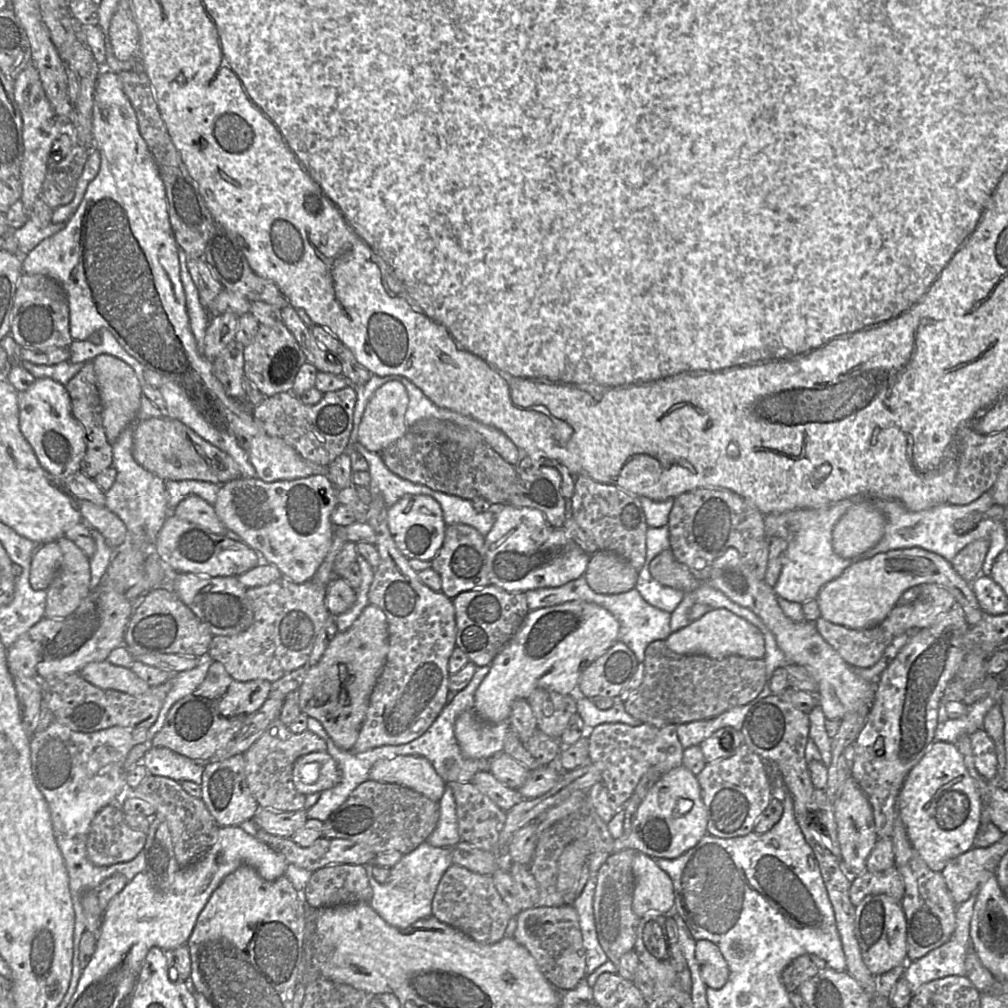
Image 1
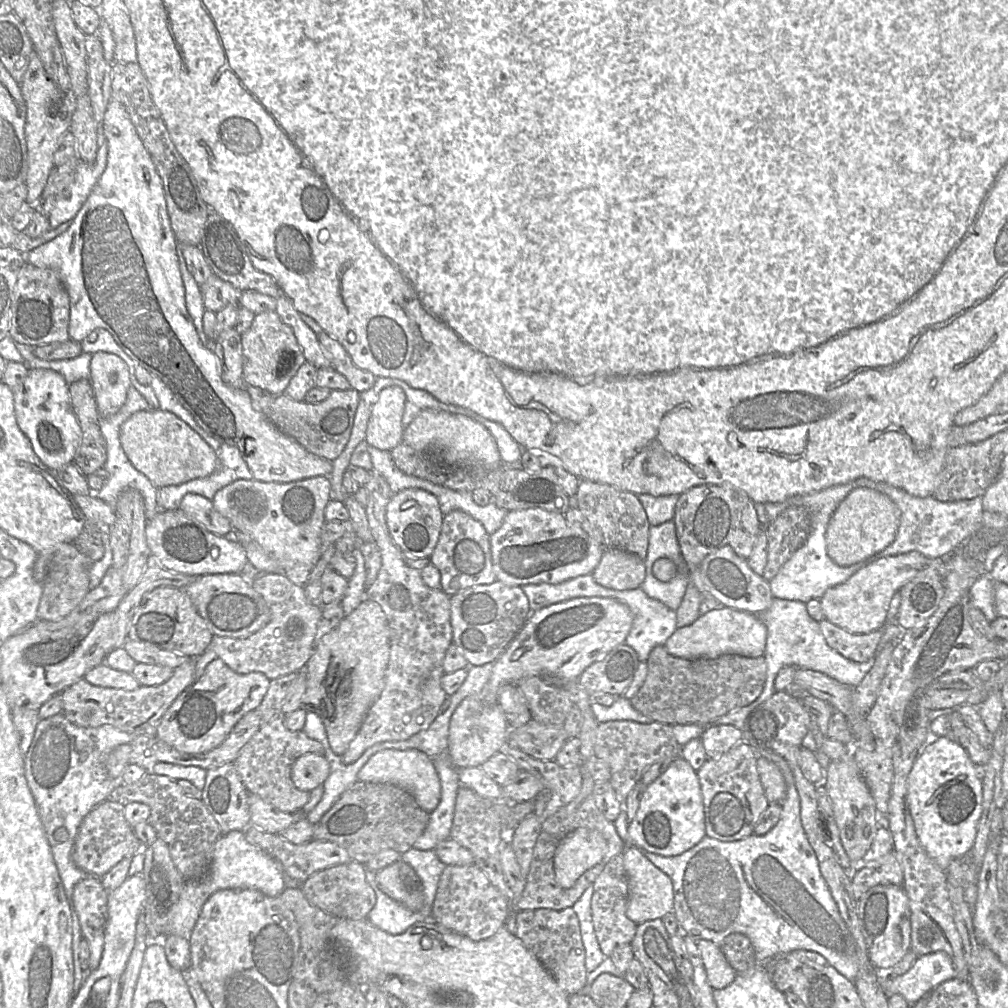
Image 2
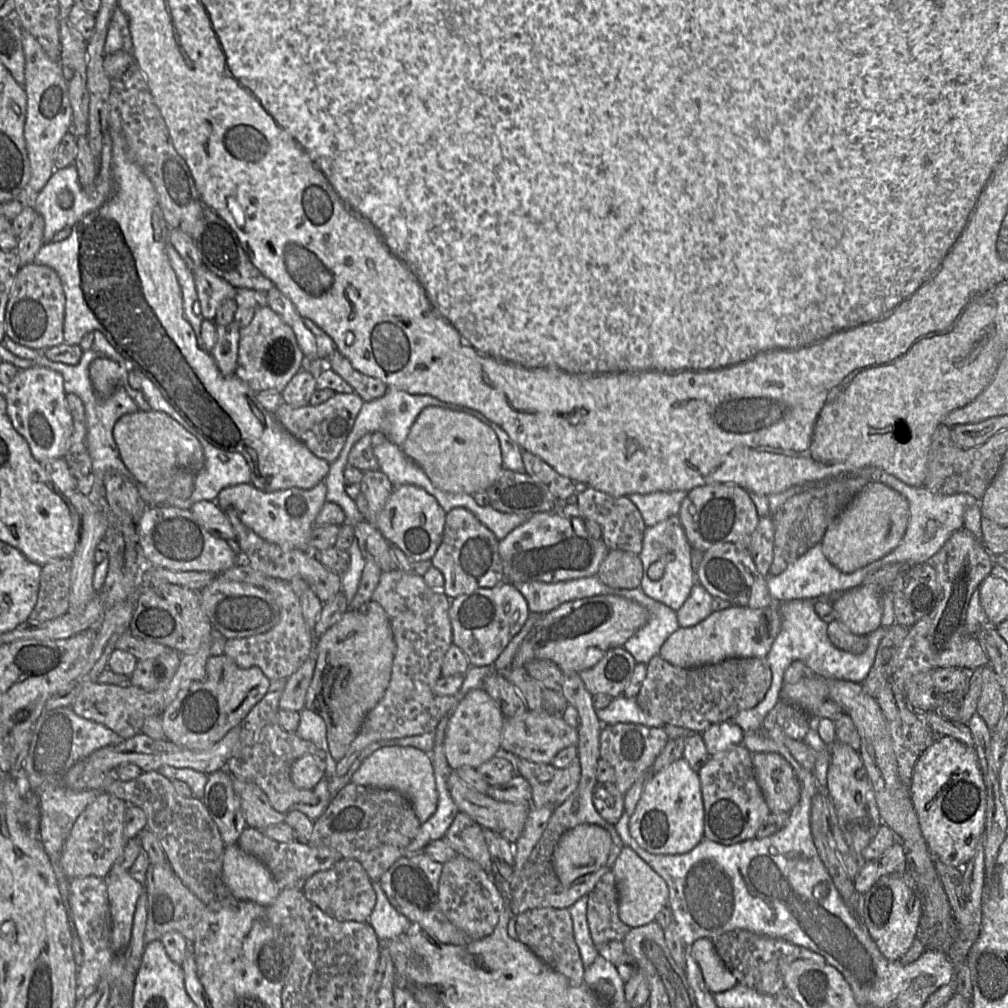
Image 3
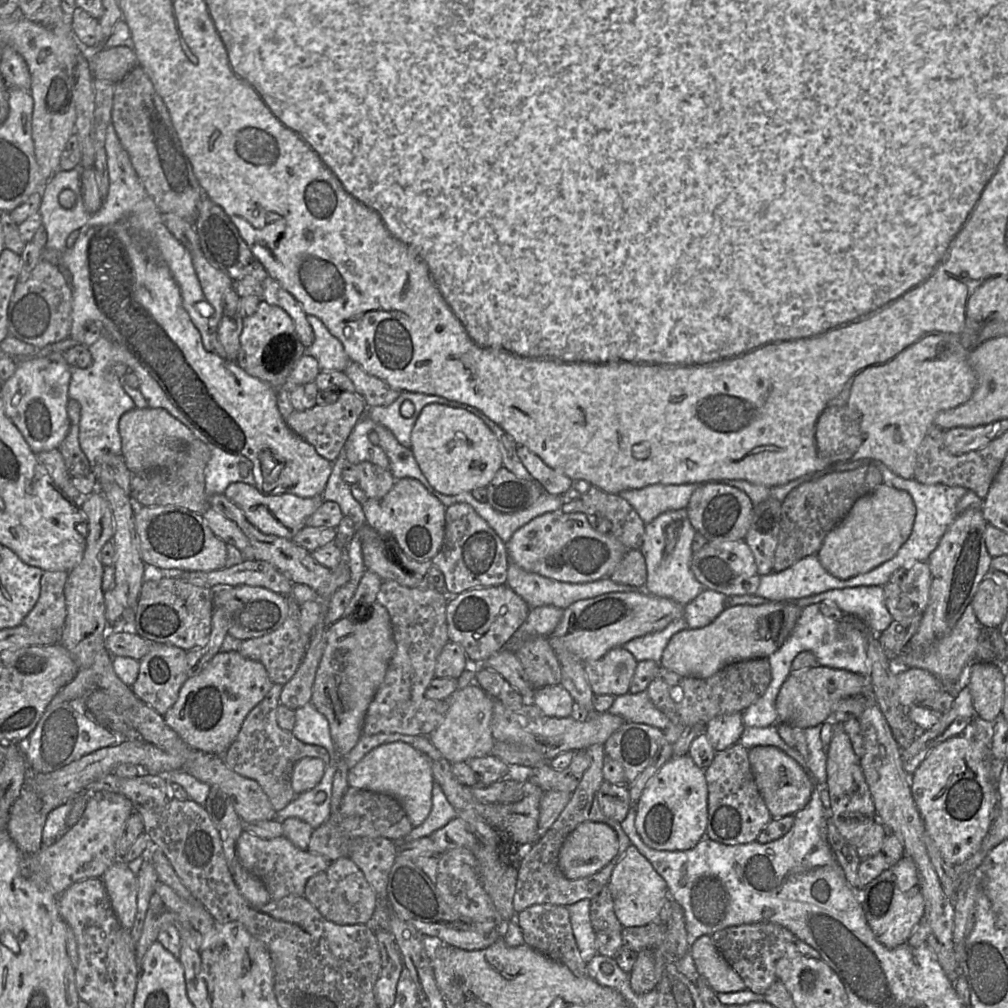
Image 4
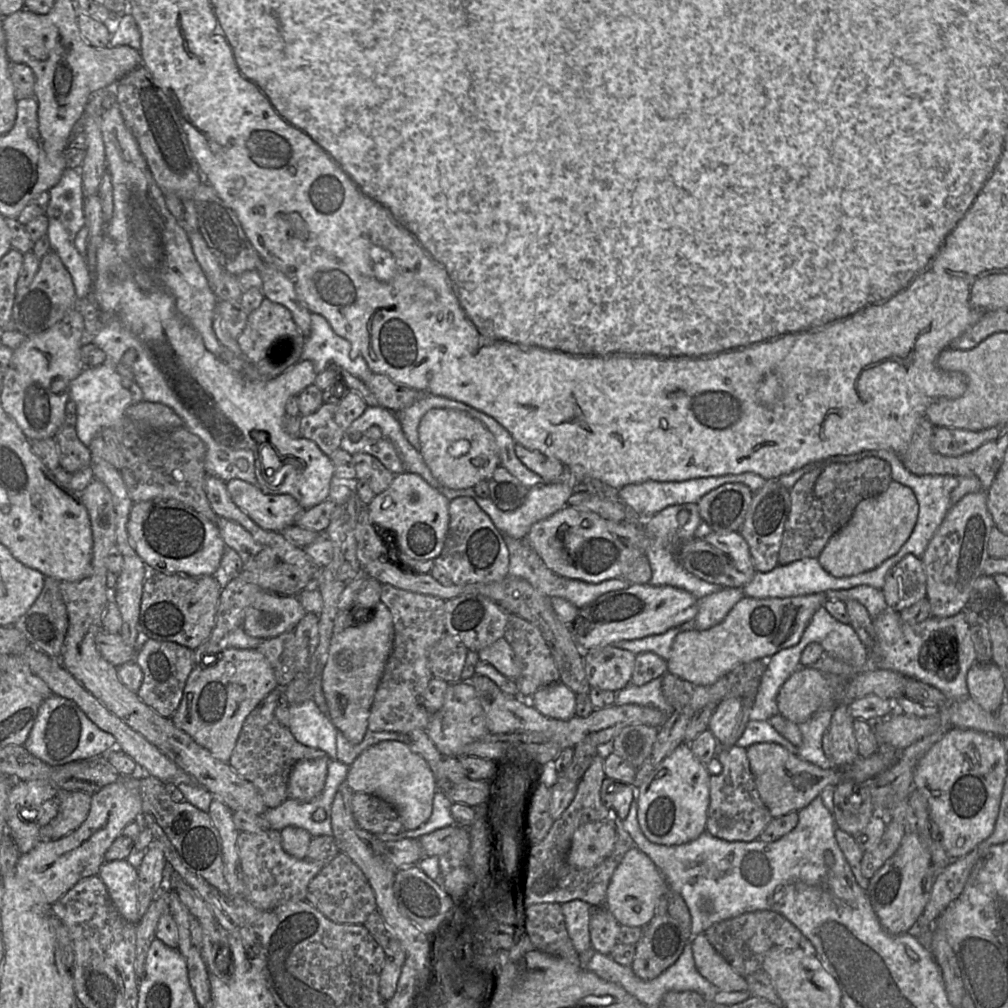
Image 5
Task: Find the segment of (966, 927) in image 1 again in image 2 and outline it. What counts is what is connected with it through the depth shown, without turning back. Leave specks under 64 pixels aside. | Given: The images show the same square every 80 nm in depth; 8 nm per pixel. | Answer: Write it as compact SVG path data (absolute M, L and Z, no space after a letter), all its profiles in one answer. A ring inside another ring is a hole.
M944 951L917 957L903 975L889 977L888 974L878 971L879 985L885 995L889 997L900 994L910 1006L955 976L952 960Z

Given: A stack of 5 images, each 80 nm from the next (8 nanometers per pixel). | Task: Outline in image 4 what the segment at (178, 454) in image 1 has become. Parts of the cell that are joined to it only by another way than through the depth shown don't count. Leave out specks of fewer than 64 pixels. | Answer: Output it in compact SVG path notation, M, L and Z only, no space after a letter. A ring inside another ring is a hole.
M134 408L124 413L118 423L121 455L131 473L156 470L170 465L180 450L196 437L178 419L163 408Z

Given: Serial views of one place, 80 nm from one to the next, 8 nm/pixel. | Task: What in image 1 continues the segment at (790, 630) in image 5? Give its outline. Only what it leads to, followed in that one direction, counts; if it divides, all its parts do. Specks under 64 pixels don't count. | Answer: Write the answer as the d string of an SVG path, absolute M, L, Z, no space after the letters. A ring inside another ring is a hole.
M711 609L699 619L672 632L665 642L676 654L702 655L711 659L730 655L746 659L762 659L765 653L764 637L760 629L726 609Z

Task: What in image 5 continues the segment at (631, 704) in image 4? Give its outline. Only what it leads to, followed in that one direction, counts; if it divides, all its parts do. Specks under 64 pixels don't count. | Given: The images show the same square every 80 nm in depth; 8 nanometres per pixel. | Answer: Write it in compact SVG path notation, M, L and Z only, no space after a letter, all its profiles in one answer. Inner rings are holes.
M658 677L643 686L630 684L616 694L614 705L623 706L636 704L657 708L668 717L674 713L674 708L668 704L662 693L662 677Z

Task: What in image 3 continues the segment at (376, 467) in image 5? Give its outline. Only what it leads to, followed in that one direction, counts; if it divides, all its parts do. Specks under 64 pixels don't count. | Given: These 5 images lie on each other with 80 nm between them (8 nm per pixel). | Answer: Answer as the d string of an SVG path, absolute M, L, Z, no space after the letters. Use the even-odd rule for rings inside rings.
M381 470L364 471L359 485L361 493L368 502L368 512L364 519L370 524L376 525L377 518L392 493L394 486Z

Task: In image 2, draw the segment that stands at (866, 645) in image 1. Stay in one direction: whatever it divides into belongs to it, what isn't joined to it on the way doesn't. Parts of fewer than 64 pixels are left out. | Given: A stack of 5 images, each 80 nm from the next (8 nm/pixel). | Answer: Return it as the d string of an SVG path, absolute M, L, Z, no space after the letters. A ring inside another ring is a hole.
M826 618L819 622L820 630L829 647L843 657L858 663L868 661L877 654L877 647L884 633L884 627L866 634L850 633Z

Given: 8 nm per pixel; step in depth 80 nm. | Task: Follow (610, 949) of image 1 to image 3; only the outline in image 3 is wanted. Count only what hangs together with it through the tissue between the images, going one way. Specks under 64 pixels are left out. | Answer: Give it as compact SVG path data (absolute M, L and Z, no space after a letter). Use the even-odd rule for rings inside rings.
M612 870L605 873L589 894L588 926L597 946L611 940L623 941L631 927L619 917L618 891Z

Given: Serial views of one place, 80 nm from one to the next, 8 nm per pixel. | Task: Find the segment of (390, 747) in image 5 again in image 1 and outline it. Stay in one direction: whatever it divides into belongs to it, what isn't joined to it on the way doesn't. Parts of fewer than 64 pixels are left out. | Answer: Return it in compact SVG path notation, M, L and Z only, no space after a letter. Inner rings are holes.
M422 756L378 760L369 772L369 780L408 787L434 802L440 801L446 788L432 764Z

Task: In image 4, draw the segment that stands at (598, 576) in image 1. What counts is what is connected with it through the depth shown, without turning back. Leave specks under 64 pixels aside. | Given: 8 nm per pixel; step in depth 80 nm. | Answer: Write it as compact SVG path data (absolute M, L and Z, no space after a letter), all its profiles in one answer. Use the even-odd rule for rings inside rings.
M627 550L609 578L619 584L643 588L647 580L647 569L641 550Z

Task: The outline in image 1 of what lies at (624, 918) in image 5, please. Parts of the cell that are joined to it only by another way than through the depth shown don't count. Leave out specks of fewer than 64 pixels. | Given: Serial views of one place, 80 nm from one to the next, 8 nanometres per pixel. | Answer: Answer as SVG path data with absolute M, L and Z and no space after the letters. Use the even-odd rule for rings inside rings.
M642 852L636 853L632 871L635 878L634 913L640 918L647 914L671 914L674 911L674 890L669 875Z

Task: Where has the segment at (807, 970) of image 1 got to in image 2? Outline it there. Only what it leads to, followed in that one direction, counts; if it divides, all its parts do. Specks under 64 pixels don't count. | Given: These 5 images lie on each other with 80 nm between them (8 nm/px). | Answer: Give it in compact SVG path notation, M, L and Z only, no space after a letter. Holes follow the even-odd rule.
M794 950L770 959L765 963L773 985L781 992L791 990L794 983L794 974L806 966L824 967L827 960L819 953L809 950Z

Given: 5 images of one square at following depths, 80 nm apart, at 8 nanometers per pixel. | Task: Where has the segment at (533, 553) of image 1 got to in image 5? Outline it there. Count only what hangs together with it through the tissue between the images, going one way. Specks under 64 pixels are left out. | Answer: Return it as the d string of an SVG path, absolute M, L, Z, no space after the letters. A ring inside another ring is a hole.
M565 506L548 518L535 523L524 540L539 555L547 568L558 576L591 584L622 578L635 560L646 555L648 547L644 526L605 520L595 512L578 510L570 506Z

